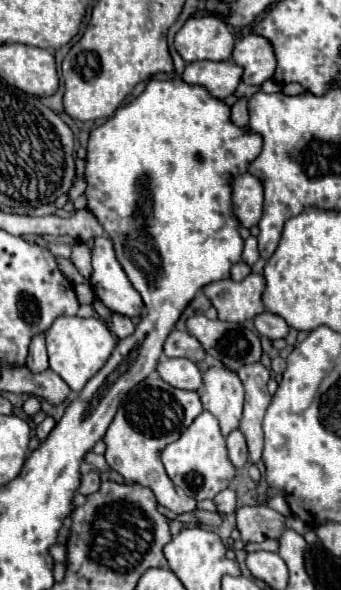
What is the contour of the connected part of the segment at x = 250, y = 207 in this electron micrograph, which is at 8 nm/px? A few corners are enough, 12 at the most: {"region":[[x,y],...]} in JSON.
{"region":[[250,172],[232,182],[232,206],[242,226],[262,218],[264,186]]}

